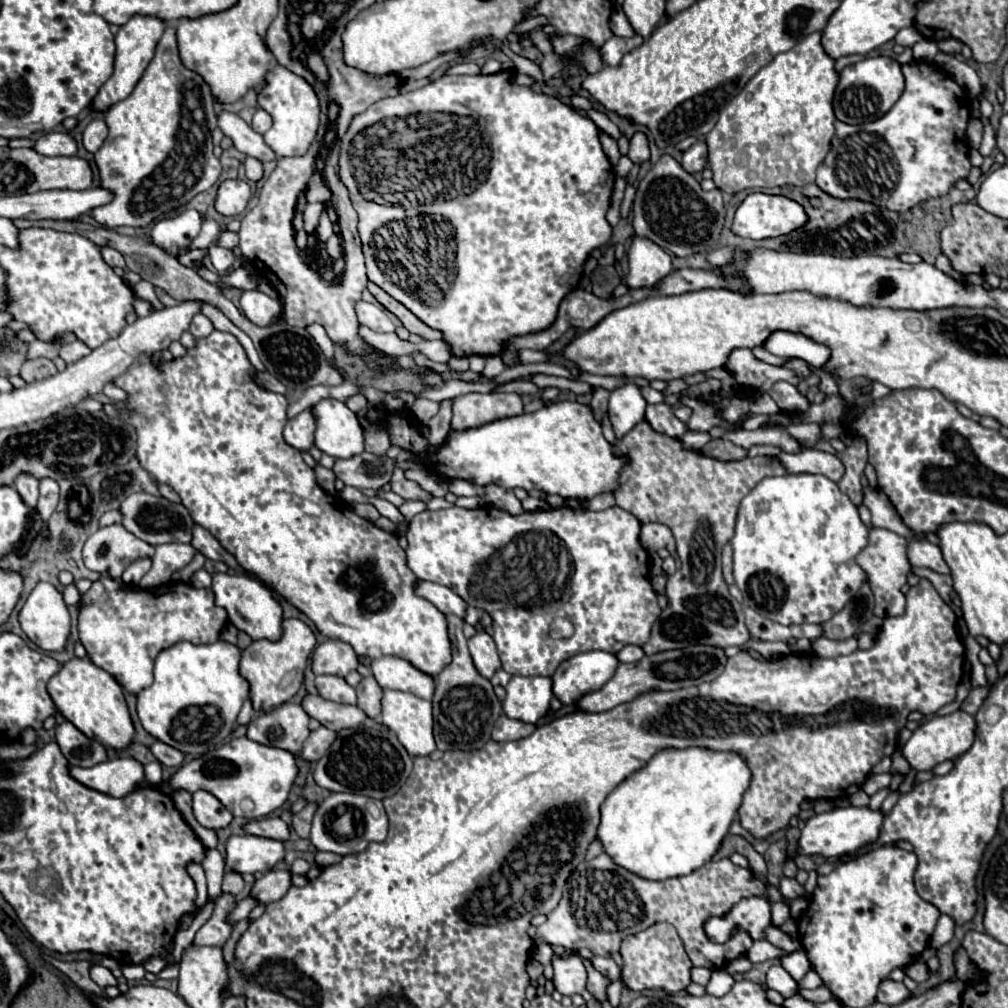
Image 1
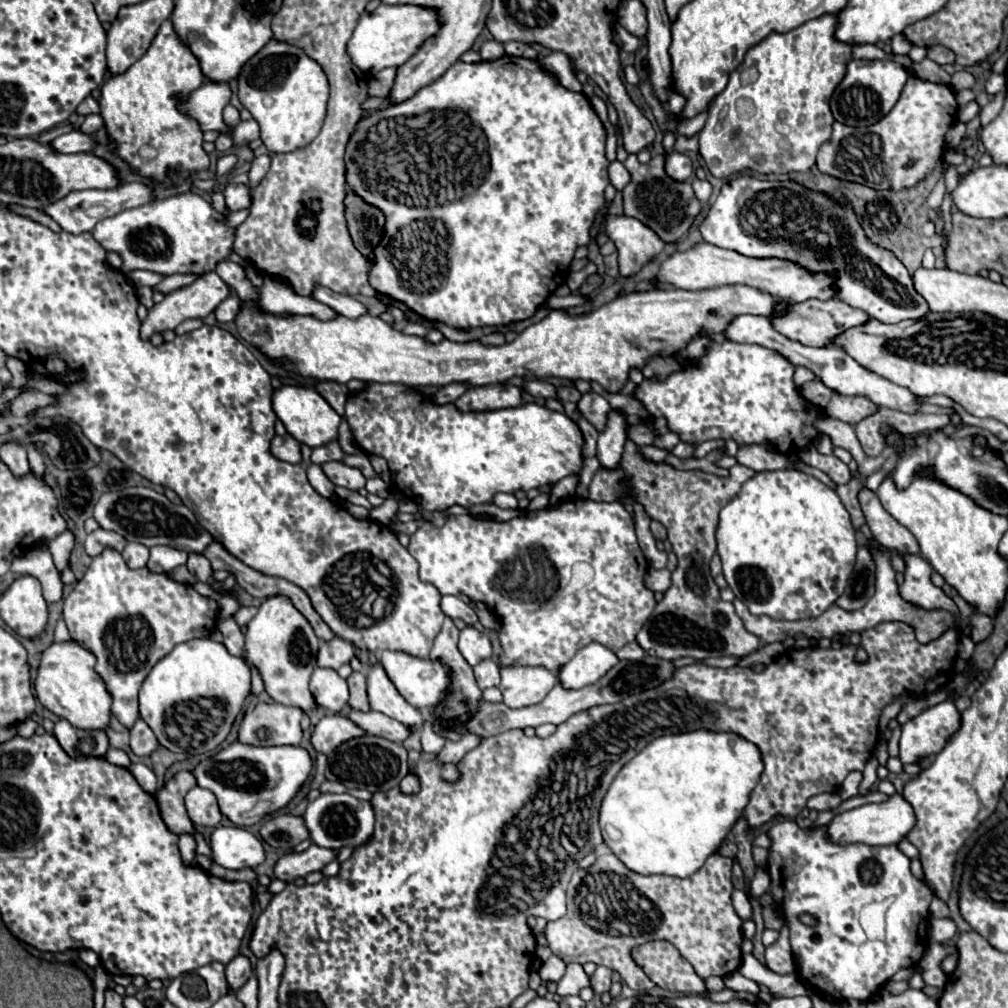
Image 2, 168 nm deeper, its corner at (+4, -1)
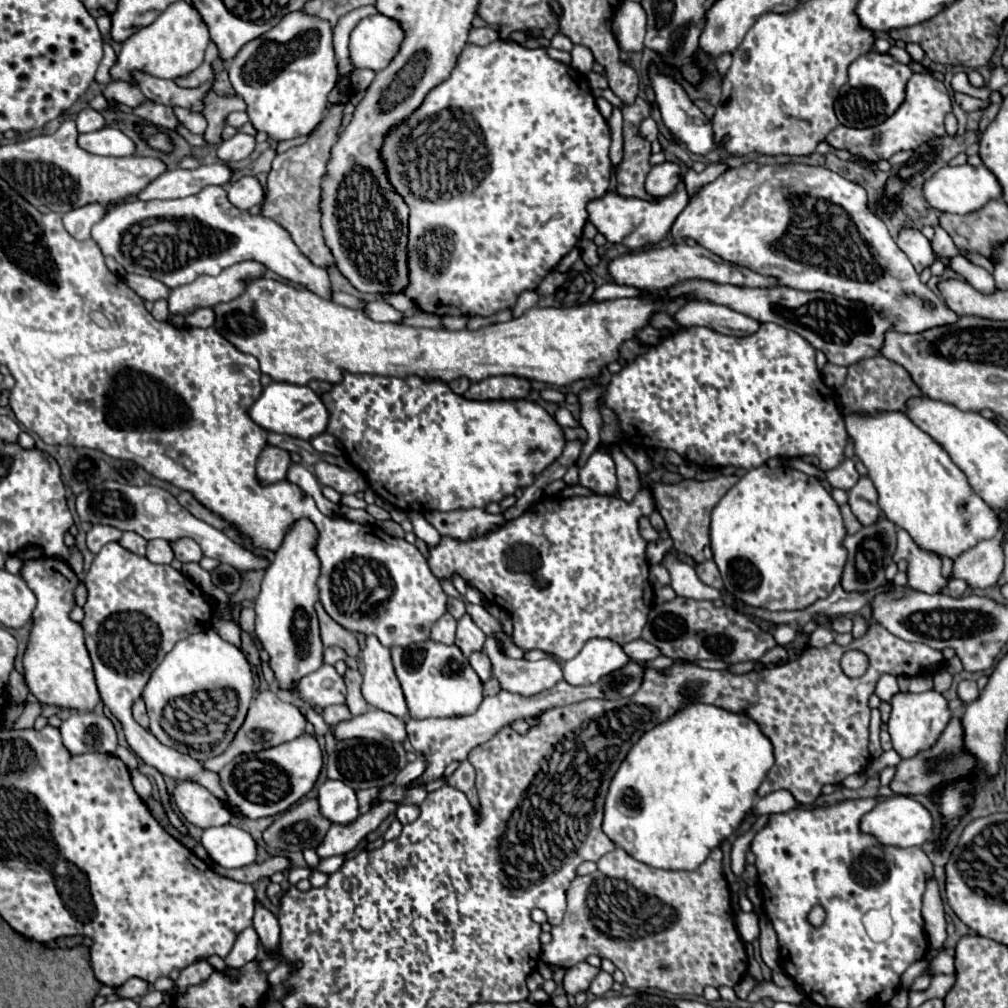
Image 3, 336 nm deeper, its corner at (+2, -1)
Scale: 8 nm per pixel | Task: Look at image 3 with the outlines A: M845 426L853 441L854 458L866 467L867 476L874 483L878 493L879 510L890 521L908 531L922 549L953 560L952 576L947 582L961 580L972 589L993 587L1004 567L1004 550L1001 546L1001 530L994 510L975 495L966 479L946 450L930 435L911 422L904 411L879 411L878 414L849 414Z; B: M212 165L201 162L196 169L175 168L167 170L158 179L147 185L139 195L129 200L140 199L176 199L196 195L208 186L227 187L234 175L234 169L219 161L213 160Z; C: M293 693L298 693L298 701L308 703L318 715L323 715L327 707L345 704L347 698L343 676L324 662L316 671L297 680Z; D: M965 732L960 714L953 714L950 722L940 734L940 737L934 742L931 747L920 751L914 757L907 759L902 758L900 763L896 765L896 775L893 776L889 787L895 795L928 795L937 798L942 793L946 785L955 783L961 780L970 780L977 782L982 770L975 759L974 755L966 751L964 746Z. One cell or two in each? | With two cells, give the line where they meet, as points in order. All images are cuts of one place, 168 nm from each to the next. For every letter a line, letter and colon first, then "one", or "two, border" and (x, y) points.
A: two, border (999, 535), (980, 540), (953, 560)
B: one
C: one
D: one

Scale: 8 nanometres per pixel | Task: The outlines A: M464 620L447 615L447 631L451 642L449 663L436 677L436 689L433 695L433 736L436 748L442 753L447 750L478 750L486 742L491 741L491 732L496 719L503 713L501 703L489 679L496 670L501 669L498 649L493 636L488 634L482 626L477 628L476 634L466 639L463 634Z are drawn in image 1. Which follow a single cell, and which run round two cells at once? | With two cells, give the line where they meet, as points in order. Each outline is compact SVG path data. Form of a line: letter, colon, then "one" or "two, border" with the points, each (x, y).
A: two, border (467, 639), (466, 645), (472, 664), (480, 674), (488, 679)

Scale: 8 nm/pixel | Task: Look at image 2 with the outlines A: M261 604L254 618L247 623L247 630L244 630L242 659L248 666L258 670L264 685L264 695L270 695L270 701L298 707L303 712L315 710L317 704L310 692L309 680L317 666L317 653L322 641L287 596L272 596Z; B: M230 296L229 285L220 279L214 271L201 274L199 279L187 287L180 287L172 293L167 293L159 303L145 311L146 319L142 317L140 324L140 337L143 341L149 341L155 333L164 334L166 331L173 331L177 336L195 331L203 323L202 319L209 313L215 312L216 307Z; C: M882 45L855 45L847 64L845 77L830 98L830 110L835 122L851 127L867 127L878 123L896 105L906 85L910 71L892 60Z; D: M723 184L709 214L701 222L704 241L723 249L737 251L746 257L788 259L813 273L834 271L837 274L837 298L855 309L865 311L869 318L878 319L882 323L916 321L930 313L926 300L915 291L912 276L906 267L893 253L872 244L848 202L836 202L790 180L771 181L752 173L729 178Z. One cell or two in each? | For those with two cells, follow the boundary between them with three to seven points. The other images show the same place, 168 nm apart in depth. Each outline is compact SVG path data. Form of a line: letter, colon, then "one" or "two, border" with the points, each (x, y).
A: one
B: two, border (201, 320), (199, 318), (184, 320), (173, 332)
C: two, border (851, 60), (882, 59), (886, 57), (891, 60)
D: one

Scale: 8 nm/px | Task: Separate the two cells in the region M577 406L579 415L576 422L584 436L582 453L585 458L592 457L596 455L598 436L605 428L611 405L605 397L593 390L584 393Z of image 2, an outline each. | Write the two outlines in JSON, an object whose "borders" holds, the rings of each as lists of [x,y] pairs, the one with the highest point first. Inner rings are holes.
{"borders":[[[[593,390],[590,393],[584,393],[577,406],[579,415],[586,417],[596,427],[596,430],[602,432],[611,408],[608,400]]],[[[578,415],[576,422],[584,436],[584,447],[582,449],[584,457],[587,458],[596,455],[597,441],[600,432],[596,430],[596,427],[594,427],[594,425],[584,416]]]]}

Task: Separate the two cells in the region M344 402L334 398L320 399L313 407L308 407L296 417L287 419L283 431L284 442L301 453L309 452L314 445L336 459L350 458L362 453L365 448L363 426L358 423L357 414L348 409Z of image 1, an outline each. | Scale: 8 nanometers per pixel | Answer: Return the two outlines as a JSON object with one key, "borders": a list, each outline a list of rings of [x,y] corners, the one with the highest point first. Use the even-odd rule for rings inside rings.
{"borders":[[[[324,398],[311,407],[316,423],[314,446],[336,459],[356,456],[365,448],[363,426],[344,402]]],[[[308,407],[307,410],[303,410],[296,417],[287,419],[286,427],[283,431],[284,442],[301,453],[309,452],[314,445],[315,428],[316,423],[311,407]]]]}

